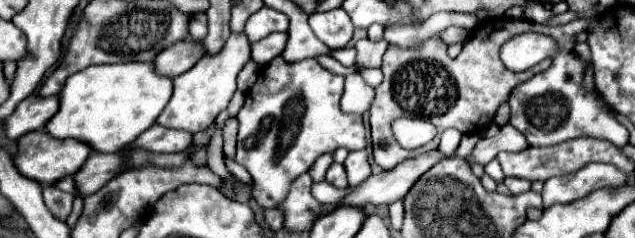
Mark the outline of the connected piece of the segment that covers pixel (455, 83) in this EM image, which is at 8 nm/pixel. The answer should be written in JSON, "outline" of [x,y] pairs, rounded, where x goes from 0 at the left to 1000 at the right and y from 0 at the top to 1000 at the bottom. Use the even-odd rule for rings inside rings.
{"outline":[[[781,71],[781,80],[762,80],[753,97],[759,113],[746,122],[740,164],[731,181],[728,223],[712,248],[702,223],[702,181],[696,164],[671,164],[649,197],[627,197],[611,189],[605,223],[602,307],[605,340],[592,366],[592,408],[583,450],[583,534],[586,534],[586,651],[592,693],[602,710],[617,710],[630,676],[674,643],[674,626],[690,626],[693,567],[706,534],[718,534],[724,559],[756,559],[762,550],[781,483],[781,458],[791,424],[800,416],[803,382],[822,349],[838,332],[844,307],[854,307],[866,282],[866,256],[854,256],[841,273],[838,290],[828,290],[822,307],[809,307],[794,282],[787,256],[787,197],[809,147],[828,139],[828,130],[854,130],[857,147],[872,155],[885,206],[901,214],[907,189],[907,147],[913,130],[923,130],[929,113],[929,80],[910,80],[891,105],[847,105],[828,80],[800,80],[800,71]],[[627,492],[658,492],[671,500],[687,525],[690,567],[668,618],[655,634],[636,634],[620,559],[617,559],[617,508]]]}

